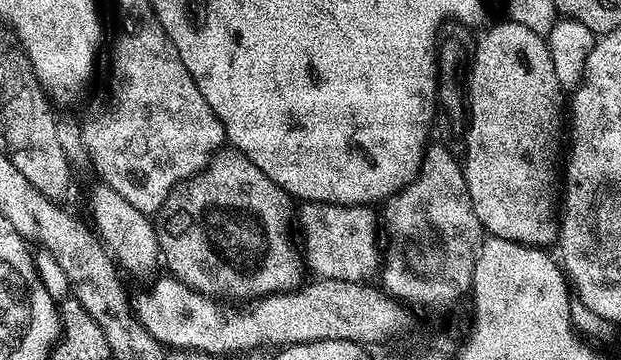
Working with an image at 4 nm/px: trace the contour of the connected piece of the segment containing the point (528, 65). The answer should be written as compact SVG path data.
M512 21L497 23L477 43L473 51L473 68L469 71L469 83L467 79L467 128L469 132L465 135L465 159L463 155L463 166L465 168L465 180L471 197L471 205L475 209L475 217L479 217L482 228L492 238L506 239L522 243L528 247L548 248L548 243L556 244L559 239L559 196L563 191L563 171L557 168L557 154L562 154L563 127L561 131L561 106L566 106L567 99L563 94L563 88L559 85L559 77L555 77L555 65L551 65L551 53L548 42L542 36L531 33L527 25L519 25Z

